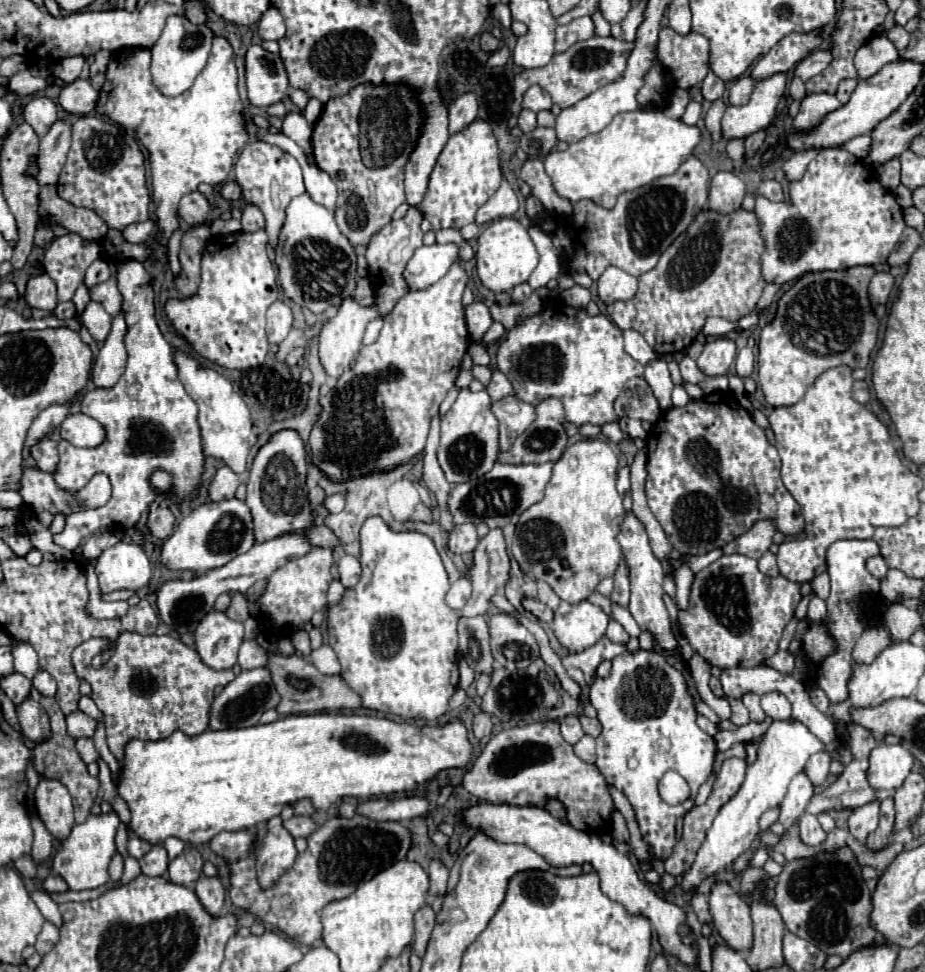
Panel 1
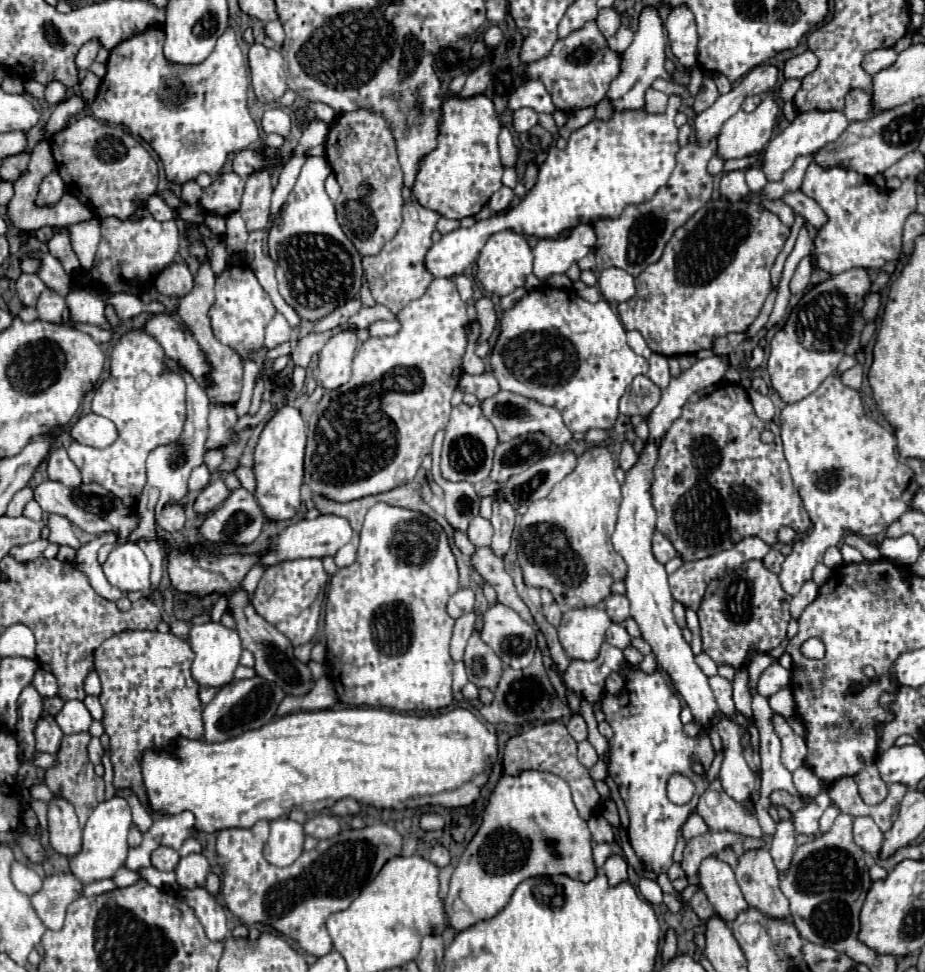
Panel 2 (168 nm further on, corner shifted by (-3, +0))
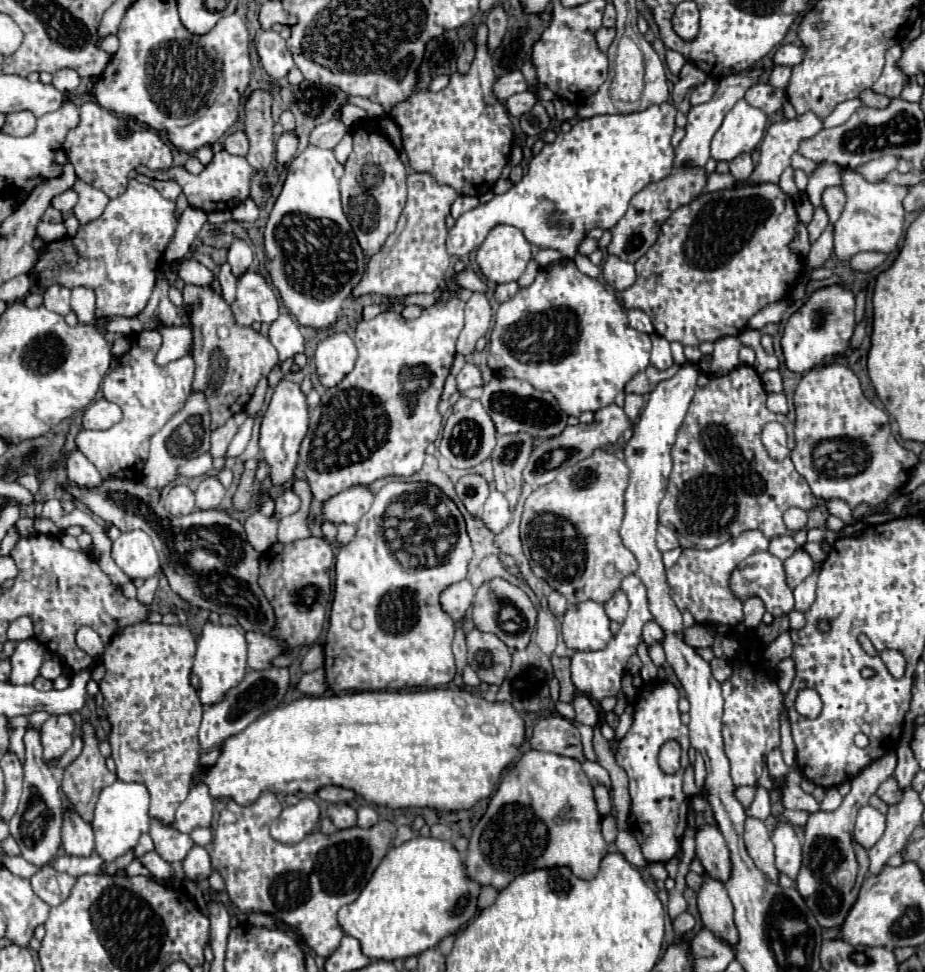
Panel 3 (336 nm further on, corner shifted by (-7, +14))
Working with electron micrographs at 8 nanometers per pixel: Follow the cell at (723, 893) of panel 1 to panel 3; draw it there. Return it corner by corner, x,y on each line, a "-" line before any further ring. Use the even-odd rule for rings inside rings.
700,825
696,833
696,855
702,861
706,875
726,883
732,877
730,849
716,825

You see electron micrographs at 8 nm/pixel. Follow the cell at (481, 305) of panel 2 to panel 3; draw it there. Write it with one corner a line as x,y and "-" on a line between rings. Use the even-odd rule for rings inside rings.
468,269
468,271
462,271
460,275
456,275
456,283
460,285
460,287
466,287
466,289
470,289
470,291
482,291
482,293
486,293
488,291
488,287
486,287
486,283
472,271
472,269

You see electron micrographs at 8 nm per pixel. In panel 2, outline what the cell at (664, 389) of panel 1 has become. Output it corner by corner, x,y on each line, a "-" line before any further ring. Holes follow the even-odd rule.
652,353
650,357
650,369
648,369
648,377
660,387
664,389
670,383
670,373
668,373
668,361
664,355

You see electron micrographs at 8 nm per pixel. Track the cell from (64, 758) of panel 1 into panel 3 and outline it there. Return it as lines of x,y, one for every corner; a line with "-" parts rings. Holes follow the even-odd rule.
82,721
80,723
80,735
84,741
84,749
82,753
64,769
64,777
62,777
62,791
66,793
66,797
70,799
72,807
76,813
80,813
80,817
84,821
92,821
92,811
96,805
96,799
100,795
100,791
110,785
110,771
106,767
106,759
102,757
102,753
98,751
98,739
96,739
96,729
90,721

